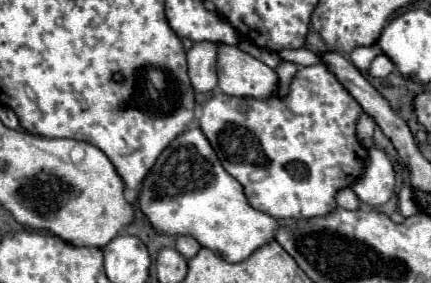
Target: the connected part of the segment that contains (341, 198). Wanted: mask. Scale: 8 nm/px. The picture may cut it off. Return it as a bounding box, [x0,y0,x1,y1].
[337,187,359,209]

